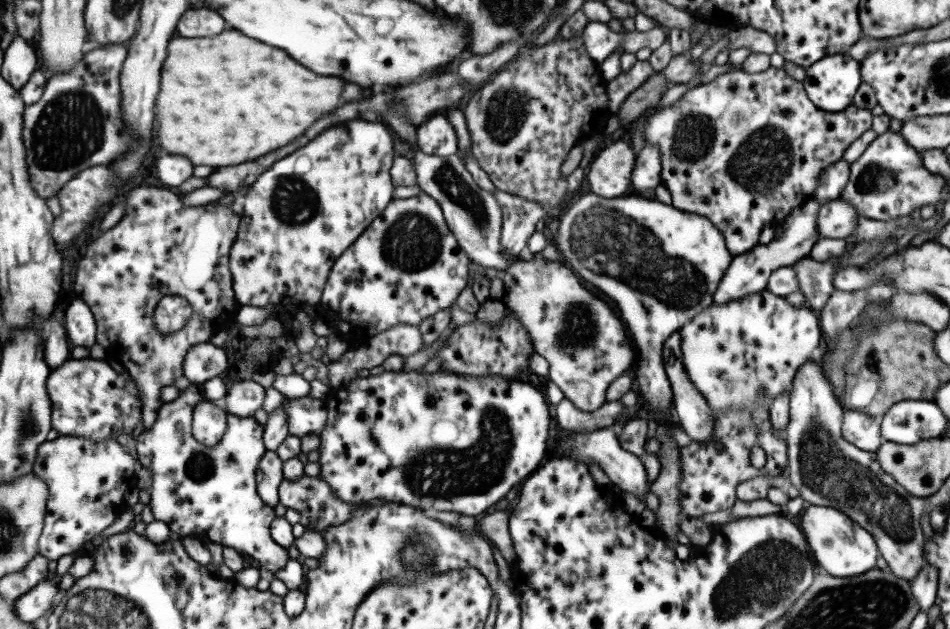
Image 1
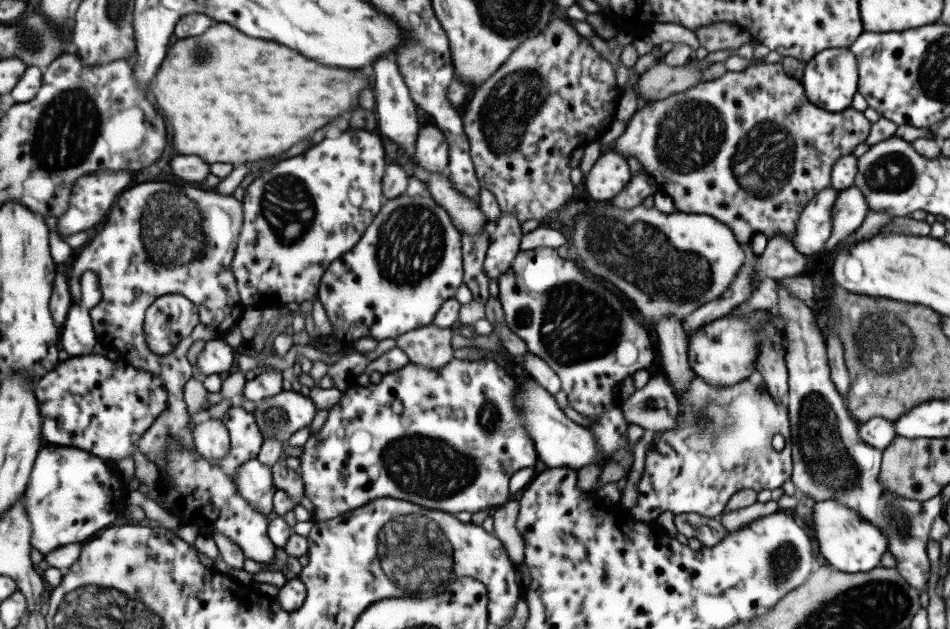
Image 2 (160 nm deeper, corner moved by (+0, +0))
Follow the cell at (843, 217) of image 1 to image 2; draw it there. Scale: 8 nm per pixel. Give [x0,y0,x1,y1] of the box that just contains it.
[823,186,867,253]

